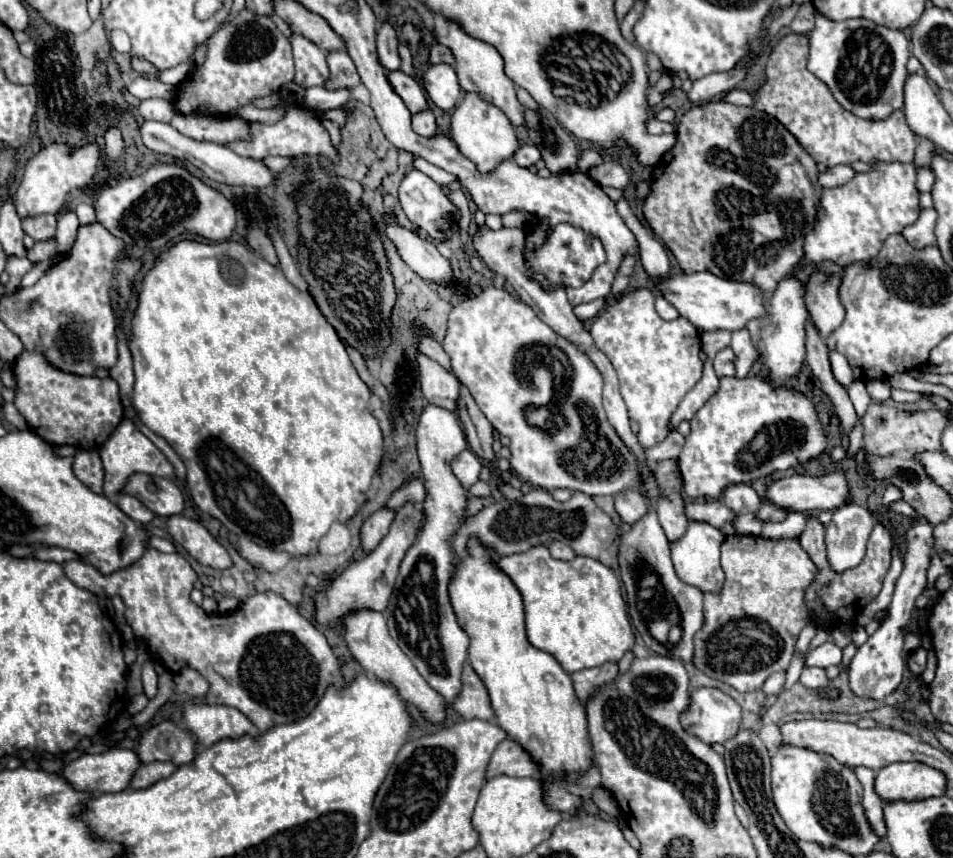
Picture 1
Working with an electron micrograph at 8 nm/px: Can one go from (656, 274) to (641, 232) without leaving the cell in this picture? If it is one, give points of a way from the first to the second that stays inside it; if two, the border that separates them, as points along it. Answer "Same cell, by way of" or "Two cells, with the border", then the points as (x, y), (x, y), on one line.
Same cell, by way of (652, 253)

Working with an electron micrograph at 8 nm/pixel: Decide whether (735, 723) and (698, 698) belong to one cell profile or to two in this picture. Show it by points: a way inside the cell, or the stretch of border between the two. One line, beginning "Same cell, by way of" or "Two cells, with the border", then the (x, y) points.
Same cell, by way of (717, 713)

